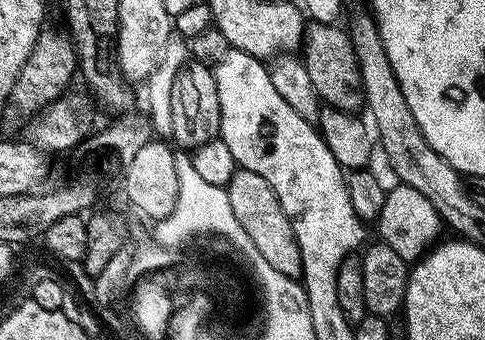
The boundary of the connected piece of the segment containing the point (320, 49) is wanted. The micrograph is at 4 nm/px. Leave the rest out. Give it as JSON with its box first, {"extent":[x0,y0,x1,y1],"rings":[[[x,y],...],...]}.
{"extent":[301,20,365,114],"rings":[[[316,20],[308,22],[302,37],[301,58],[318,98],[328,108],[358,114],[365,102],[361,72],[348,32],[338,27],[336,24],[319,24]]]}

